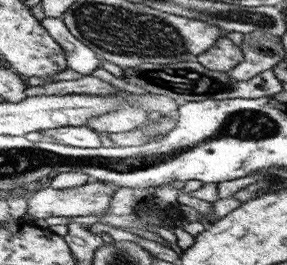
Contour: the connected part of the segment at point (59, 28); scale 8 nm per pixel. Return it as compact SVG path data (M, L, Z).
M44 17L40 20L40 25L64 51L64 59L66 59L68 69L86 76L90 75L97 67L100 67L100 59L94 51L80 43L66 29L62 17Z

